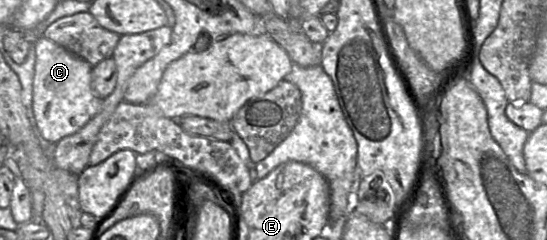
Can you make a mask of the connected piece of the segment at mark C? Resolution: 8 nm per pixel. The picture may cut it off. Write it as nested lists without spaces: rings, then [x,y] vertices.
[[[37,38],[32,108],[43,138],[52,144],[79,131],[102,107],[102,99],[91,88],[91,66],[87,61],[45,38]]]

